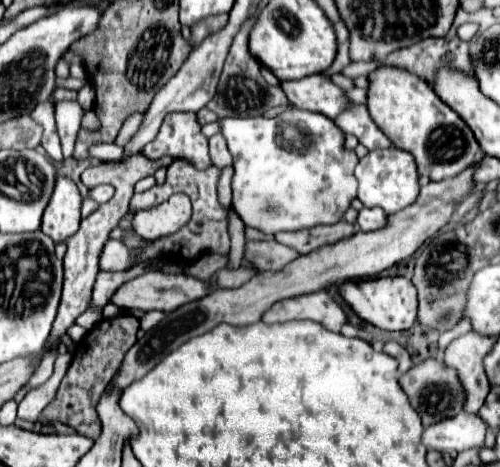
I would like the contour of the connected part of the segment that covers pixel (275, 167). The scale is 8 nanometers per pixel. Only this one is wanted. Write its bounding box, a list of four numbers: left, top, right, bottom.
[221,108,359,234]

